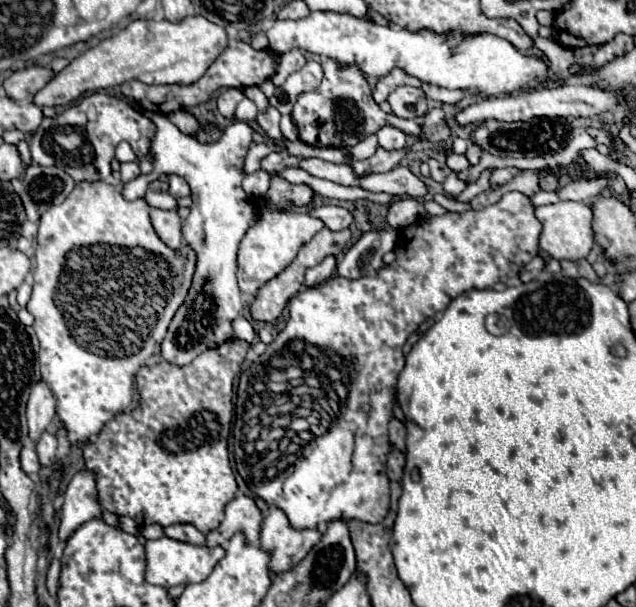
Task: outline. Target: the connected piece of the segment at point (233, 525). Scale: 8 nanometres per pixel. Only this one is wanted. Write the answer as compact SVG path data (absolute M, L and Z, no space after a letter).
M237 495L229 505L225 507L225 519L217 529L207 533L207 545L225 545L237 531L243 531L247 537L247 543L257 545L259 543L259 531L261 531L261 509L255 505L255 501L247 495Z

